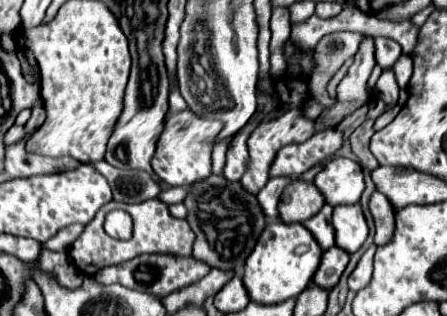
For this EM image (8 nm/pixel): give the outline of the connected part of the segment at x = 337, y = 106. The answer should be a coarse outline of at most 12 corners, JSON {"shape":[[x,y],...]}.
{"shape":[[367,37],[337,87],[321,123],[337,127],[369,101],[367,79],[375,67]]}

